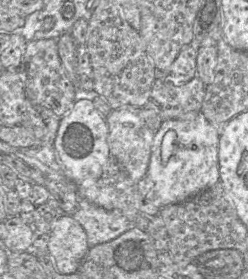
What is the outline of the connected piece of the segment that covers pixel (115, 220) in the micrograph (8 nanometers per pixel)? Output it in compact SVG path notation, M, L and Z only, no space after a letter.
M81 198L72 217L85 230L89 248L112 241L134 227L121 211L108 211Z

